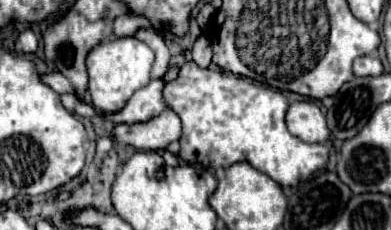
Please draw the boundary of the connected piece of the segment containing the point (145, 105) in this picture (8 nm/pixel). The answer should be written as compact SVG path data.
M152 80L148 86L140 88L122 110L116 112L102 112L104 120L110 122L124 122L124 124L138 124L148 122L156 114L160 114L166 108L164 96L162 96L164 80Z

